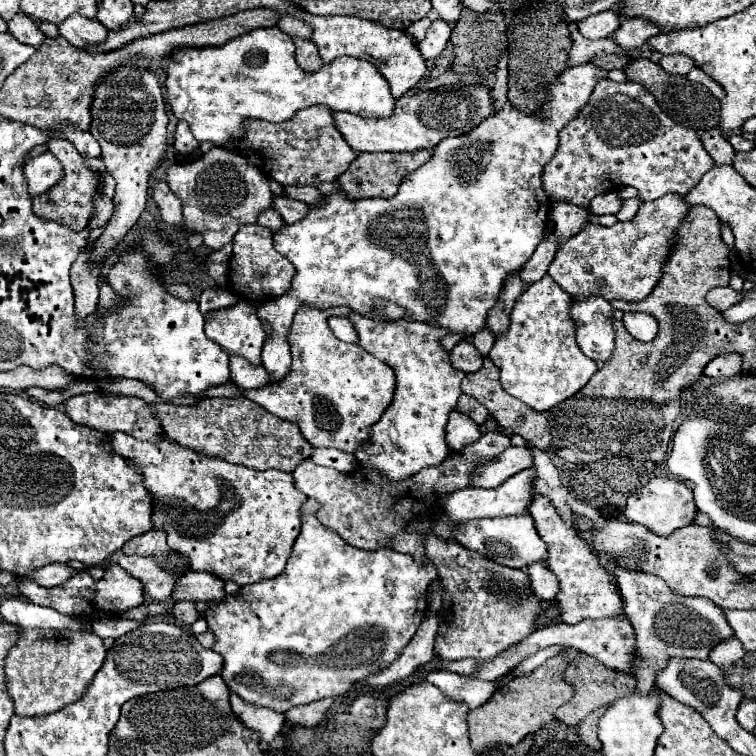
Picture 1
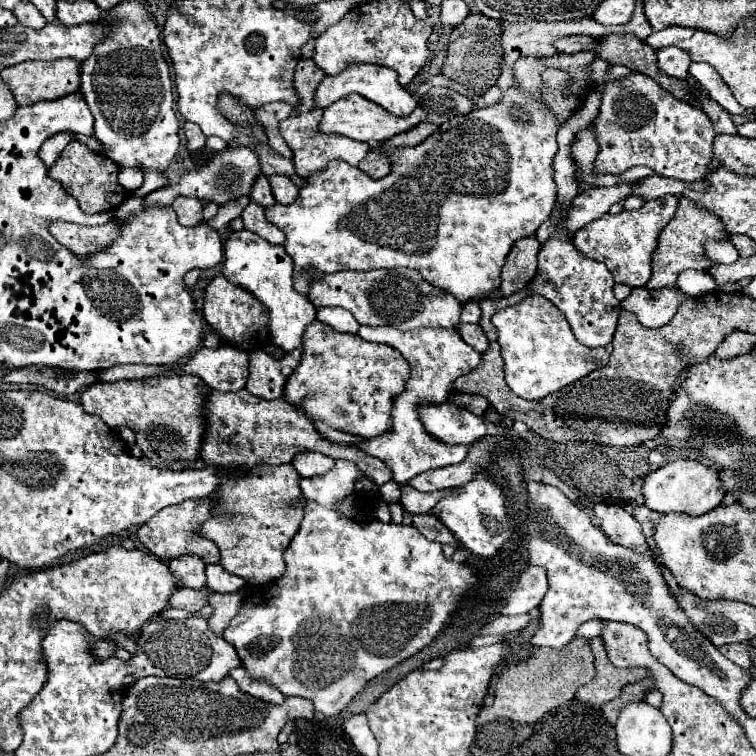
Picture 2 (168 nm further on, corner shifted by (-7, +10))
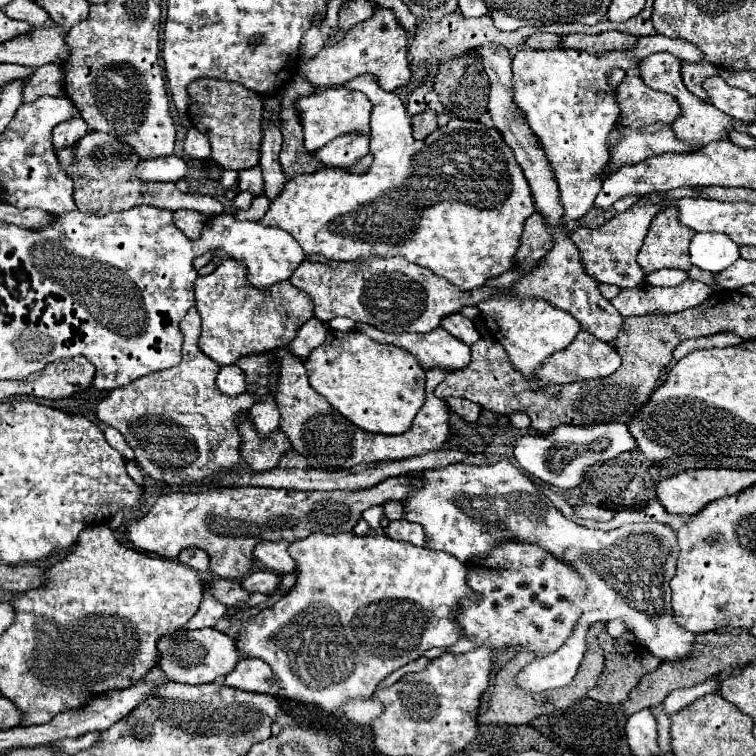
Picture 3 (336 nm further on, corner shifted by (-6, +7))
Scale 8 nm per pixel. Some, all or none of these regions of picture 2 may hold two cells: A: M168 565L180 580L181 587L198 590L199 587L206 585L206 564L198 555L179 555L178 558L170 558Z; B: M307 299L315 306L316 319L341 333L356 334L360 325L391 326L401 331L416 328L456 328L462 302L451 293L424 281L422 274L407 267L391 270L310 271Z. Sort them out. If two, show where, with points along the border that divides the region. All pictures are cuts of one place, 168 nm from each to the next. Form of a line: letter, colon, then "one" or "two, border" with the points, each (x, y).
A: one
B: two, border (317, 310), (326, 306), (342, 307), (354, 317), (359, 325)

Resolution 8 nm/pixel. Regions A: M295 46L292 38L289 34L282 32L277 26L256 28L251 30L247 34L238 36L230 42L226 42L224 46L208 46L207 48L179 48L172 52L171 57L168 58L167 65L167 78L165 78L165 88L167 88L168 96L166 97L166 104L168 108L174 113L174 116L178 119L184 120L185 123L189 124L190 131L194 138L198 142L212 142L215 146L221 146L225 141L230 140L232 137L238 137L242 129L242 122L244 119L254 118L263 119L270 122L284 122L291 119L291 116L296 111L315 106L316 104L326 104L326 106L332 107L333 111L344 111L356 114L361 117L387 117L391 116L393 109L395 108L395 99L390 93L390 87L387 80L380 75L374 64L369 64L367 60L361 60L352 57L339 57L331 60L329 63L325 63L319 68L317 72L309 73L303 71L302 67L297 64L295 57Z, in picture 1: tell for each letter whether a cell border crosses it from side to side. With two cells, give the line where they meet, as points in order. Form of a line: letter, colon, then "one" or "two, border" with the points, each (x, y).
A: one

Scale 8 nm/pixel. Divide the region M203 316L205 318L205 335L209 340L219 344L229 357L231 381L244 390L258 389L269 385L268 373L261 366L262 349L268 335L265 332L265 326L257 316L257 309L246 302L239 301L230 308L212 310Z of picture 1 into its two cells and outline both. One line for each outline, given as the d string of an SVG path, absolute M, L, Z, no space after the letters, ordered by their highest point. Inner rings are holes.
M237 302L230 308L220 308L212 310L203 315L205 318L204 331L209 340L213 340L222 347L228 357L240 356L241 359L248 360L253 367L259 367L262 363L262 349L264 341L268 335L265 332L265 326L257 316L257 309L246 304L246 302Z
M240 356L229 357L229 369L231 372L231 381L240 389L258 389L269 385L268 373L261 365L253 367L248 360L241 359Z

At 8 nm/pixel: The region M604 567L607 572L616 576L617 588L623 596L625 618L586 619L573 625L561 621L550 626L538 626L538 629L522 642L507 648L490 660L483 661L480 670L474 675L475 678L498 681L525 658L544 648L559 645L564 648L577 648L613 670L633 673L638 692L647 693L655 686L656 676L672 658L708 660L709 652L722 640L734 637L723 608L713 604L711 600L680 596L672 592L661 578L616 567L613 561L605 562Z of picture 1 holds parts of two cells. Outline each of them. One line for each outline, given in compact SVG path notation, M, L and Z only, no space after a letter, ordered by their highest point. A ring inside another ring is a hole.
M613 561L604 564L607 572L616 576L617 588L623 596L625 619L635 634L633 675L638 692L647 693L655 686L655 678L672 658L708 660L709 652L722 640L734 637L723 608L711 600L675 594L653 574L616 567Z
M609 617L586 619L573 625L561 621L561 623L550 626L538 626L538 629L522 642L507 648L506 651L496 655L496 657L492 657L490 660L483 661L480 670L474 676L475 678L480 678L480 680L498 681L513 666L521 663L525 658L533 656L539 650L555 645L564 648L577 648L577 650L581 650L582 653L586 653L593 659L600 660L600 663L608 666L608 668L619 672L633 673L635 634L632 625L625 618Z

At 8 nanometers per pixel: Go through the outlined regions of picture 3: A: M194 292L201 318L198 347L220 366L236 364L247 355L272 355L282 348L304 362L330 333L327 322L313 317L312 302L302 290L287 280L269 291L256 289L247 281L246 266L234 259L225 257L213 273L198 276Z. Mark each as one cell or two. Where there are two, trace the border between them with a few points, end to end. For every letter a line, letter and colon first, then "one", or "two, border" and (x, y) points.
A: two, border (312, 317), (308, 318), (297, 329), (291, 341), (284, 347)

